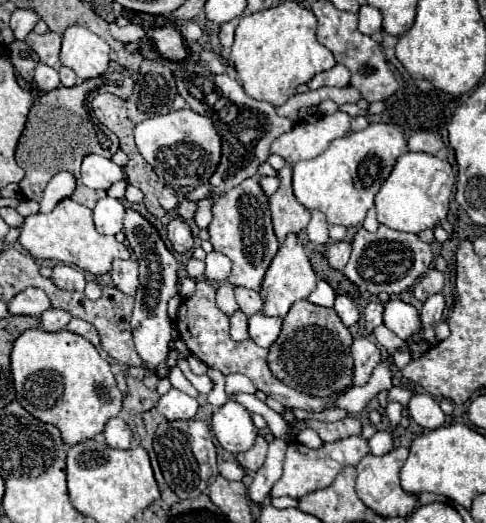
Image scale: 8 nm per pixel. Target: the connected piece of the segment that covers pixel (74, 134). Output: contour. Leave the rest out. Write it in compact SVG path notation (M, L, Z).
M98 77L98 79L82 81L76 87L58 87L42 95L32 105L28 123L24 127L24 133L16 151L18 165L24 167L26 171L26 177L20 181L20 189L26 199L40 201L48 181L58 173L58 167L66 167L66 171L70 171L76 179L80 179L80 163L86 155L90 153L98 153L104 157L112 155L112 149L106 151L100 147L100 141L96 137L96 127L92 125L90 117L84 115L84 103L88 93L98 89L102 83L104 83L102 77Z

